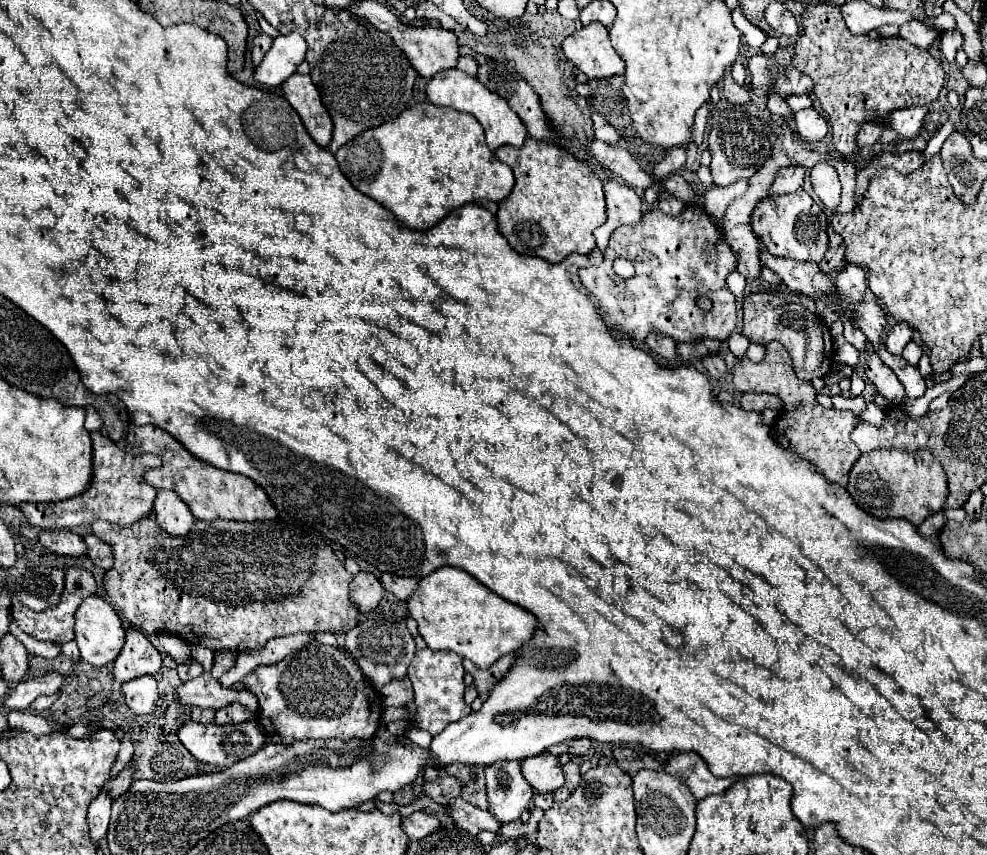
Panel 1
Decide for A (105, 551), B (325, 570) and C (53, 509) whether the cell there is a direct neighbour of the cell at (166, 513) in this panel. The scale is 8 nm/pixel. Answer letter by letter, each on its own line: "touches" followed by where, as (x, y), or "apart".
A: apart
B: touches (172, 534)
C: touches (153, 502)

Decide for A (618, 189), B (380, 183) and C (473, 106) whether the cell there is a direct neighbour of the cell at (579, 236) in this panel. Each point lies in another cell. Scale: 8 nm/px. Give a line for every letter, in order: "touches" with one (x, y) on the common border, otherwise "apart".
A: touches (605, 213)
B: touches (513, 179)
C: touches (512, 145)

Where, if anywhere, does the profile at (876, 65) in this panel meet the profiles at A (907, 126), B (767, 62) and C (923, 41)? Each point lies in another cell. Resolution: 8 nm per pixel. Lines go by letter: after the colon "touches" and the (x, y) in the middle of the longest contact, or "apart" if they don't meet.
A: touches (905, 108)
B: touches (801, 71)
C: touches (912, 43)

